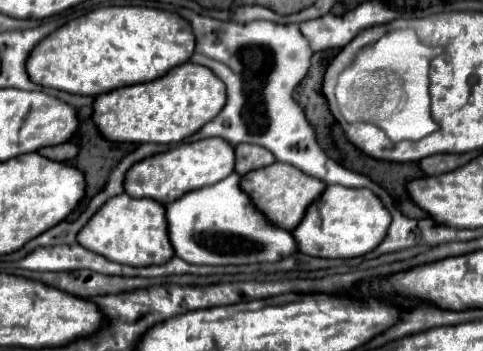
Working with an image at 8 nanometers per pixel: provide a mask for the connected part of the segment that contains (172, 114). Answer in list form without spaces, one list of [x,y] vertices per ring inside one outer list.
[[[184,62],[164,76],[136,86],[122,86],[94,98],[92,120],[100,134],[112,142],[176,144],[212,120],[224,106],[226,88],[208,68]]]

